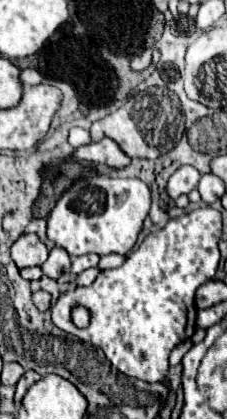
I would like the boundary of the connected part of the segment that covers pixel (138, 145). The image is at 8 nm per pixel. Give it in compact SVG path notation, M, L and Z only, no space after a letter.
M123 105L115 113L91 125L91 139L101 141L103 137L113 139L121 147L121 151L125 151L125 155L129 155L131 159L145 159L145 157L151 157L153 153L153 149L141 137L135 121L131 119L129 105Z

